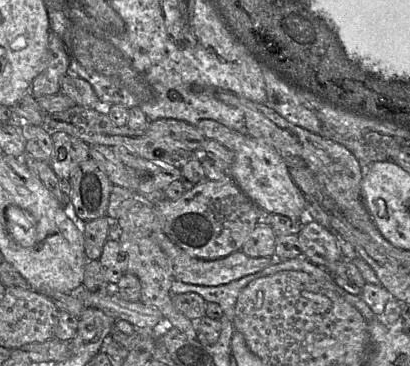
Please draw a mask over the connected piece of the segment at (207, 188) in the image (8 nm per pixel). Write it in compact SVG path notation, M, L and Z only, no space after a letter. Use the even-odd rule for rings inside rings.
M230 176L218 181L205 179L176 200L162 199L154 204L163 233L189 256L202 260L217 260L241 251L257 226L257 210Z

